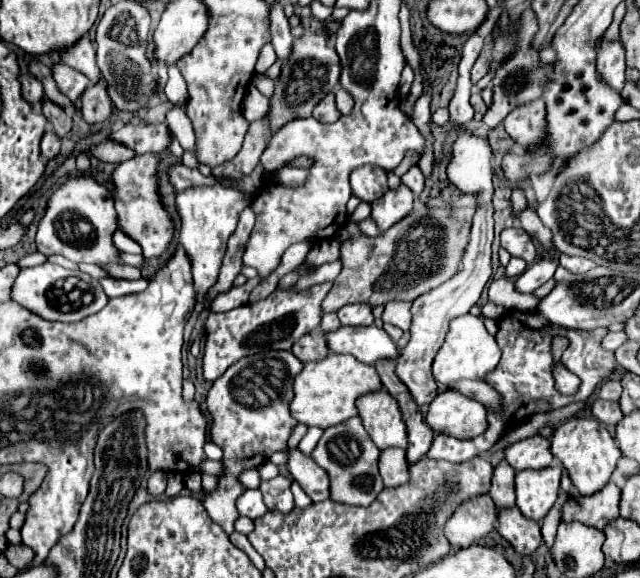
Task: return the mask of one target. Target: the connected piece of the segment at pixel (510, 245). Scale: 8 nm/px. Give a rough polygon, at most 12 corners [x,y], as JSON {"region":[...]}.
{"region":[[519,224],[501,232],[501,246],[527,264],[537,254]]}

